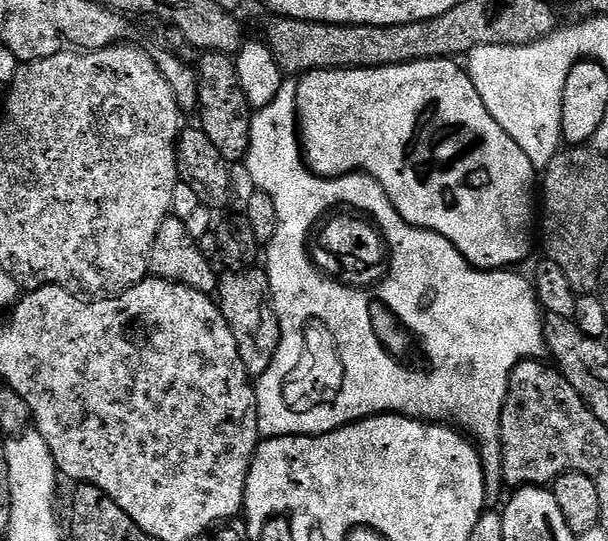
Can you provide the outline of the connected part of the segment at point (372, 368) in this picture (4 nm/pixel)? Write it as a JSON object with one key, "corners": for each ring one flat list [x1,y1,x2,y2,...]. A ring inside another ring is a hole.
{"corners":[[284,87,278,92,267,107,256,110,252,114,250,123,250,147,247,156,249,163,249,177,254,181,256,188,266,193,274,200,275,214,278,216,278,226,271,242,269,254,264,254,263,268,269,274,271,292,273,295,273,309,279,314,281,325,293,325,293,307,307,296,313,300,313,309,325,309,329,313,329,325,341,325,341,333,353,333,353,345,341,345,343,351,319,351,317,339,313,333,297,333,287,327,281,327,281,342,277,348,275,359,271,367,262,377,256,378,255,392,257,394,257,429,262,438,270,437,292,437,294,435,316,435,318,433,330,433,340,426,351,425,354,421,362,420,370,414,381,415,386,411,392,411,402,417,416,417,418,419,447,419,448,424,454,427,463,427,464,432,479,446,481,462,485,468,485,488,490,494,497,493,503,489,503,478,501,475,501,412,505,402,505,386,511,371,521,361,528,361,546,352,545,327,543,324,543,310,541,302,537,299,537,293,533,289,532,280,528,276,520,277,517,271,506,271,503,269,475,269,470,265,463,255,443,235,432,233,429,229,416,229,413,225,406,223,402,217,393,210,393,204,387,199,383,187,377,185,375,179,364,175,346,175,344,177,319,177,307,168,304,160,299,159,299,126,297,123,297,90,293,87],[333,197,349,197,353,205,361,205,369,209,369,213,377,213,381,225,389,232,387,243,397,245,397,277,393,277,393,269,381,269,381,273,389,273,389,301,385,301,385,285,381,289,374,289,373,293,360,293,357,287,350,289,333,289,328,276,313,263,313,258,307,255,307,239,305,233,312,234,314,225,309,221,309,213,319,213,318,206,333,206]]}

